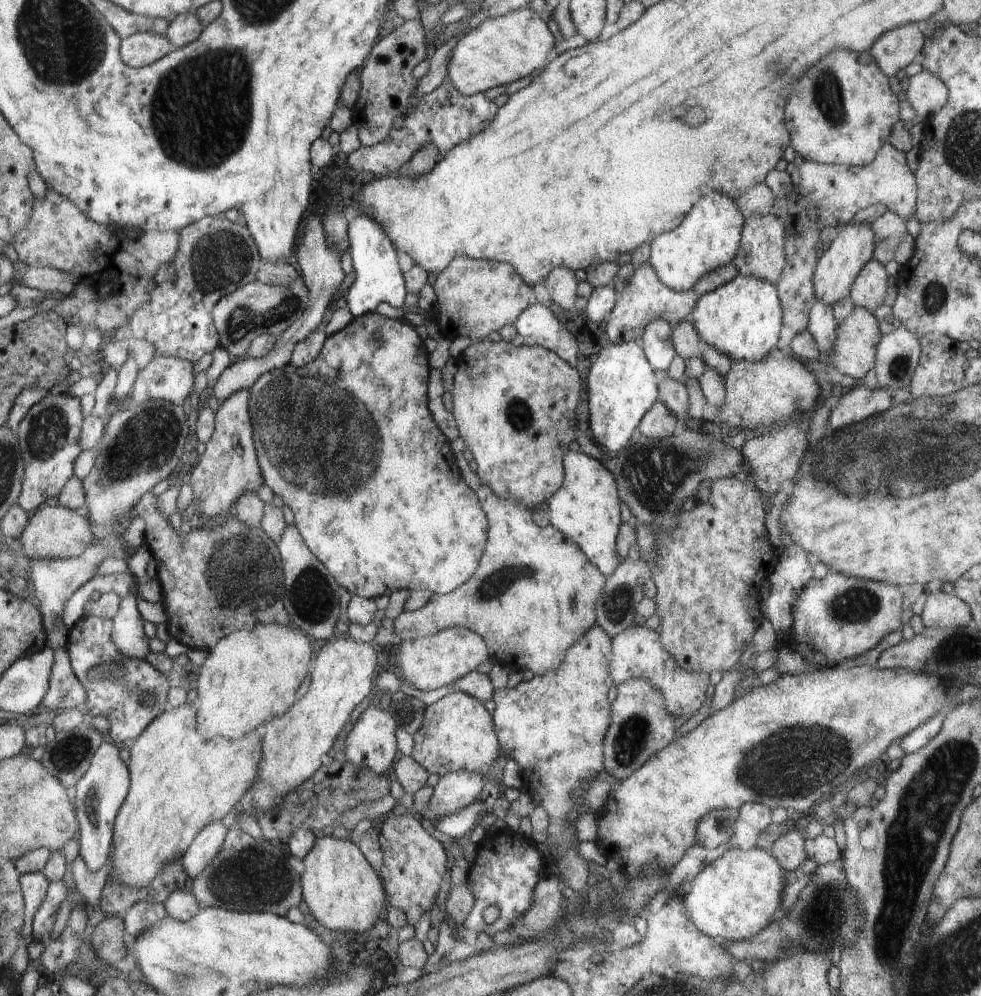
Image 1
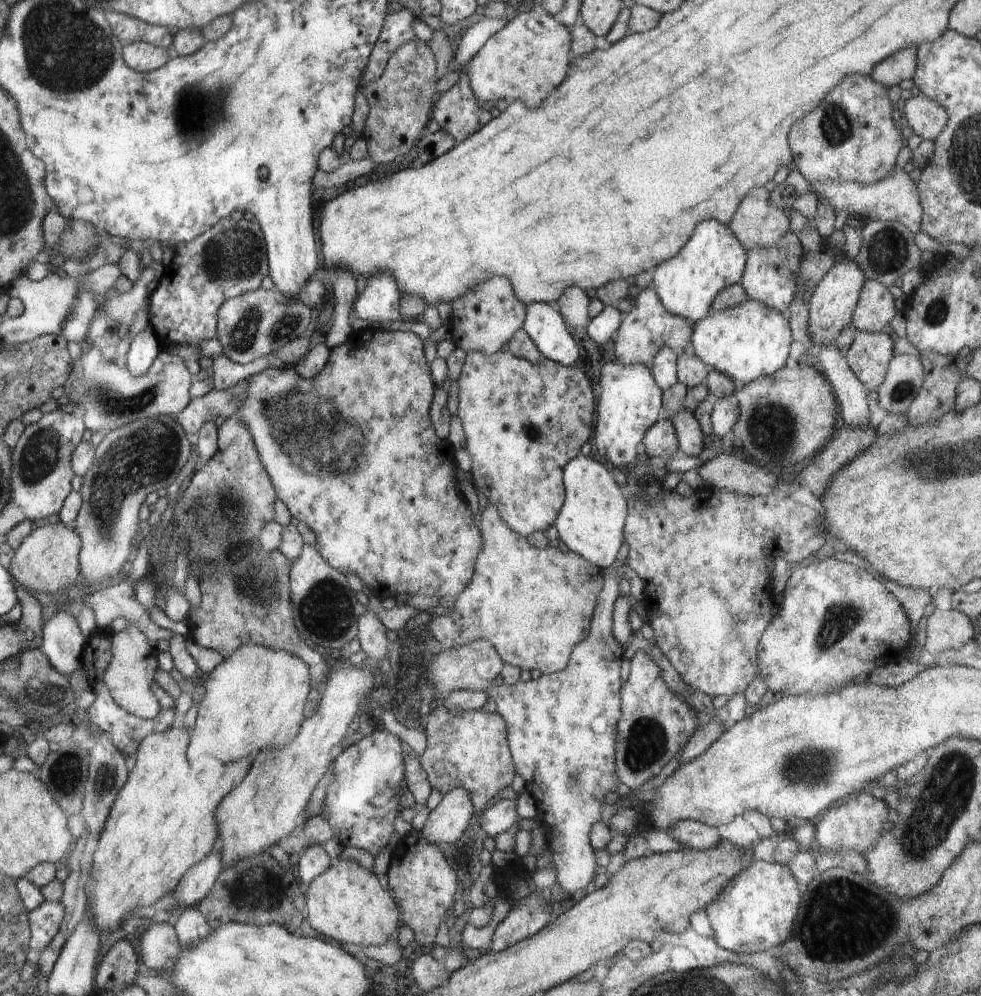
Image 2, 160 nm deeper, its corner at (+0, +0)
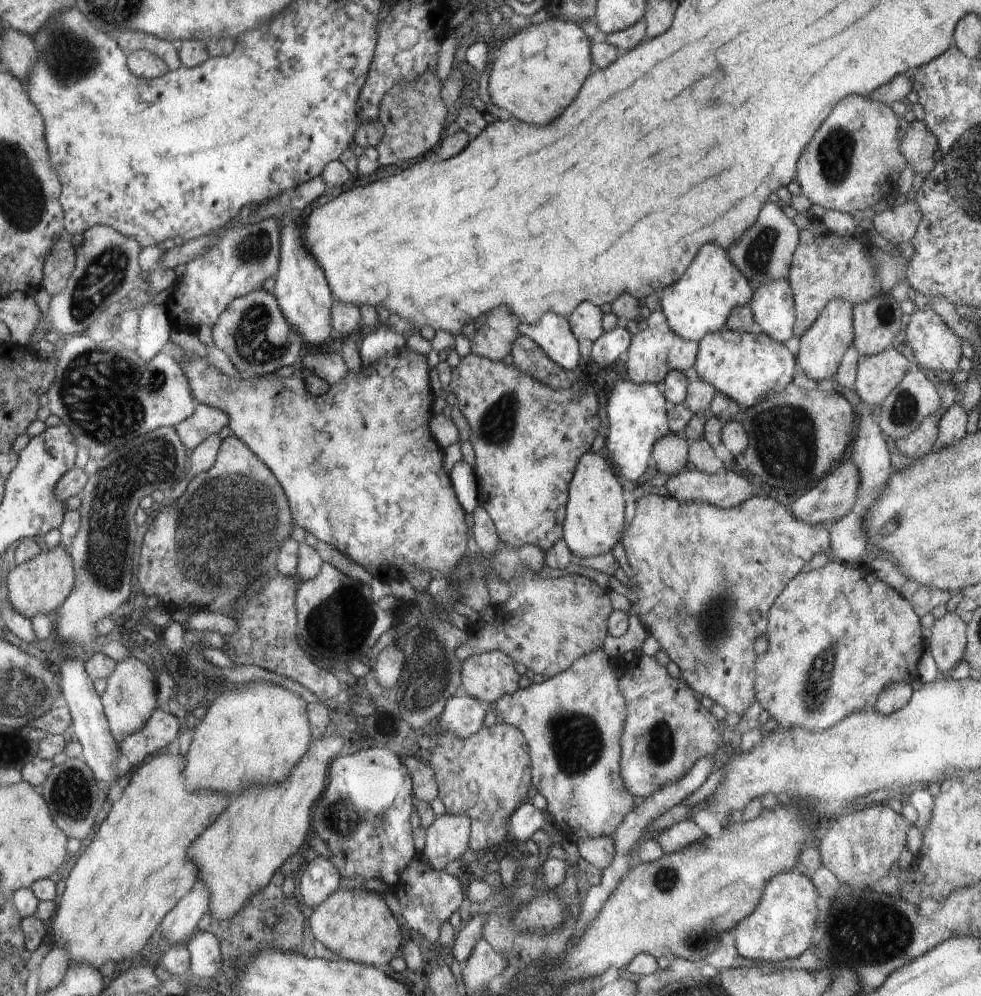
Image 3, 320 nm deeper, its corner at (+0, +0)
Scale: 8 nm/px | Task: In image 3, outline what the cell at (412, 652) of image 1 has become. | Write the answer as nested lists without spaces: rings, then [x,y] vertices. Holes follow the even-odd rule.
[[[500,651],[471,656],[461,664],[461,679],[470,697],[496,703],[502,695],[514,695],[518,690],[520,675],[514,669],[514,661]]]

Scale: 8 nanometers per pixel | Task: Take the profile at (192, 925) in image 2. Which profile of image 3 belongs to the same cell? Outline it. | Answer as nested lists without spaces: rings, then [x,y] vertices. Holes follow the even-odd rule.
[[[198,930],[185,945],[190,955],[191,977],[213,978],[221,968],[219,940],[212,933]]]

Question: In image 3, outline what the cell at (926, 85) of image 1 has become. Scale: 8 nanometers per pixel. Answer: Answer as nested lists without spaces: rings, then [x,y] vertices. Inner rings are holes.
[[[915,120],[911,126],[910,132],[903,132],[900,152],[912,170],[926,178],[936,159],[937,138],[922,121]]]

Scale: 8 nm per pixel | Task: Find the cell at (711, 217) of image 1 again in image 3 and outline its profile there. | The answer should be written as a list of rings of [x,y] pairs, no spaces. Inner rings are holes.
[[[708,243],[685,274],[659,294],[669,327],[684,340],[698,344],[709,333],[726,329],[734,308],[750,304],[754,291],[746,277],[731,263],[728,253],[720,245]]]

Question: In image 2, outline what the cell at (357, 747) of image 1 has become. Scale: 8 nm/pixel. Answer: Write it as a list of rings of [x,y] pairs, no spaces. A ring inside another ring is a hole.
[[[373,728],[361,741],[346,748],[334,759],[331,770],[334,781],[328,786],[323,800],[322,816],[335,828],[334,838],[340,850],[352,845],[378,857],[390,844],[394,832],[394,818],[398,814],[404,763],[402,746],[396,735],[384,728]]]

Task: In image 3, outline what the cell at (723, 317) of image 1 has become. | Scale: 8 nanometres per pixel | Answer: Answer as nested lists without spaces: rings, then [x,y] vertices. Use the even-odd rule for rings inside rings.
[[[727,328],[709,333],[698,343],[696,372],[700,379],[731,398],[742,409],[756,407],[770,395],[786,391],[794,378],[794,356],[766,333],[739,333]]]

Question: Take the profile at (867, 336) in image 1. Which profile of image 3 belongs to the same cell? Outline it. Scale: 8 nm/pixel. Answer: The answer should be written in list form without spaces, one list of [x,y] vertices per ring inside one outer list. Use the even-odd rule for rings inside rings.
[[[894,346],[871,357],[859,357],[854,389],[861,402],[868,408],[881,406],[910,367],[908,359]]]

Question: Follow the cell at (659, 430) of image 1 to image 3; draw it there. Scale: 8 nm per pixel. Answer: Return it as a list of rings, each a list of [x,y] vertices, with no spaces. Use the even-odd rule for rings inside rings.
[[[670,431],[653,448],[655,471],[670,476],[675,475],[689,461],[688,449],[687,440],[682,435],[675,435]]]

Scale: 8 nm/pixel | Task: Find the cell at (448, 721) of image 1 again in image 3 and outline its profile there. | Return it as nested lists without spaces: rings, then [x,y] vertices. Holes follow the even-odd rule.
[[[499,719],[496,725],[482,727],[468,739],[438,731],[428,764],[435,772],[438,798],[451,815],[468,815],[473,820],[472,850],[498,850],[512,843],[509,824],[515,811],[528,796],[531,756],[527,740],[519,728]]]

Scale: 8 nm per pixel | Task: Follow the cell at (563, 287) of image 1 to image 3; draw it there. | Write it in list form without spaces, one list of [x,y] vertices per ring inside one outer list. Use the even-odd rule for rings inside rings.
[[[590,302],[578,306],[577,310],[567,317],[574,336],[578,340],[588,338],[588,340],[594,342],[605,332],[602,324],[603,314],[600,307],[594,306]]]

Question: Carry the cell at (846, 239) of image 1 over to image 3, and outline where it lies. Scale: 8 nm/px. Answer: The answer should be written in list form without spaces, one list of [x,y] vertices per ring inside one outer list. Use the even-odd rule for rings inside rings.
[[[834,299],[825,305],[818,320],[800,337],[800,348],[797,354],[799,372],[814,383],[830,380],[837,373],[847,348],[850,348],[852,344],[853,308],[845,300]]]

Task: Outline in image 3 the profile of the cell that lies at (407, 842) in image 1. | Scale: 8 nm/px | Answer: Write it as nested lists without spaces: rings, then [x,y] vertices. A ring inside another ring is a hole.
[[[424,858],[414,859],[402,872],[399,882],[394,886],[394,894],[398,899],[400,914],[404,916],[406,924],[436,946],[439,945],[440,926],[460,908],[464,900],[460,882],[446,871],[435,871],[430,868]]]

